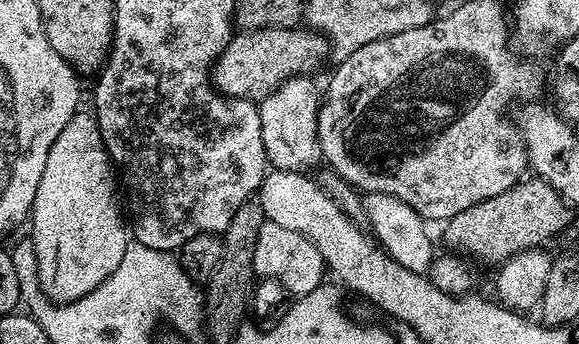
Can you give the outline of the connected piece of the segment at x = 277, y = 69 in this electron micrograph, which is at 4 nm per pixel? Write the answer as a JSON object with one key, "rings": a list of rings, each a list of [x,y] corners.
{"rings":[[[266,27],[238,31],[213,64],[211,83],[222,96],[260,102],[293,76],[309,76],[330,55],[331,44],[322,33],[308,27]]]}

